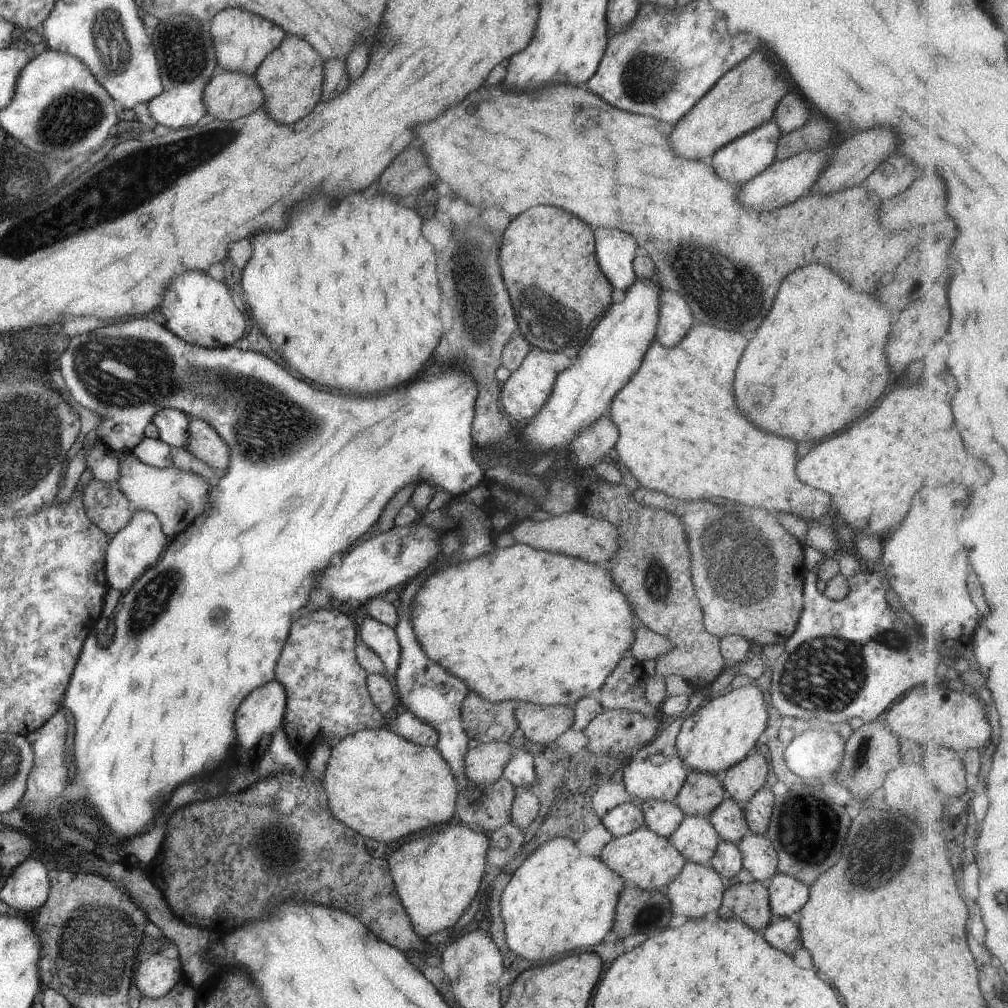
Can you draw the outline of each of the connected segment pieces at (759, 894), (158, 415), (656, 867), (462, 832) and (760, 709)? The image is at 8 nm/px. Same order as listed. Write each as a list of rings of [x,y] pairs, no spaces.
[[[757,881],[726,888],[716,913],[719,918],[735,919],[756,932],[763,932],[773,918],[768,903],[768,890],[765,884]]]
[[[160,408],[152,414],[150,422],[158,430],[158,438],[170,446],[186,450],[187,427],[190,418],[181,411]]]
[[[645,826],[633,832],[612,837],[601,849],[598,859],[618,874],[624,880],[625,885],[631,884],[650,891],[664,889],[679,874],[686,861],[673,848],[673,845],[669,844],[668,839],[657,836],[657,833]]]
[[[453,820],[445,830],[411,840],[390,855],[391,880],[417,936],[425,940],[433,932],[443,935],[457,922],[477,894],[481,877],[487,870],[487,845],[487,834]]]
[[[754,684],[737,687],[727,694],[723,694],[723,696],[711,697],[706,704],[696,708],[688,717],[685,717],[685,720],[682,720],[674,742],[681,762],[689,770],[721,775],[731,765],[737,764],[754,750],[755,741],[759,738],[759,734],[763,732],[767,722],[766,706],[761,692]]]

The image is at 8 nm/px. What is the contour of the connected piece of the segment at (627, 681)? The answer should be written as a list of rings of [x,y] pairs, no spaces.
[[[625,654],[597,691],[598,701],[604,710],[627,709],[646,717],[660,714],[644,695],[647,679],[642,663],[631,654]]]

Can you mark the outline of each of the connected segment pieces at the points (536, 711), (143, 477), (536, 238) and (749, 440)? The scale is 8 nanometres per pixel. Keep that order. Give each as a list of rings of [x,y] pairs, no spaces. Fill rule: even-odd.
[[[469,690],[461,703],[460,717],[461,726],[471,740],[506,741],[513,734],[522,734],[528,741],[546,745],[570,728],[574,710],[572,705],[534,705],[523,701],[492,703]]]
[[[123,451],[123,453],[124,457],[118,463],[118,479],[116,480],[119,490],[137,511],[155,515],[165,536],[174,537],[184,531],[199,513],[203,514],[208,501],[209,483],[189,471],[178,470],[173,465],[160,469],[139,462],[130,451]]]
[[[533,206],[533,208],[527,208],[525,212],[517,214],[515,218],[511,218],[507,228],[502,232],[500,248],[498,250],[500,275],[505,288],[507,289],[515,320],[518,324],[516,332],[523,335],[531,347],[537,348],[537,350],[541,351],[561,352],[565,346],[575,346],[576,344],[581,345],[588,337],[592,325],[611,304],[609,296],[611,296],[613,288],[607,280],[607,277],[603,274],[603,271],[599,268],[594,250],[593,232],[591,232],[591,228],[589,228],[587,224],[583,224],[579,218],[567,214],[565,210],[551,208],[551,206]]]
[[[697,322],[673,348],[652,342],[635,374],[613,395],[607,406],[612,423],[618,430],[614,444],[618,463],[627,468],[638,486],[676,499],[699,501],[703,498],[707,501],[717,496],[734,504],[791,513],[809,523],[823,522],[827,507],[831,506],[830,496],[797,478],[795,444],[751,426],[733,402],[731,378],[745,344],[747,340],[737,332]],[[735,458],[741,458],[739,462],[743,462],[743,468],[737,470],[737,474]]]

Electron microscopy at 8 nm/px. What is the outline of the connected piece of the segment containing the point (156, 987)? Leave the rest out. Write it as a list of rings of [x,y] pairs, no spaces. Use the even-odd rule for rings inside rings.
[[[161,953],[152,954],[136,964],[133,975],[141,996],[150,999],[161,998],[182,979],[182,966],[178,957],[168,959]]]

